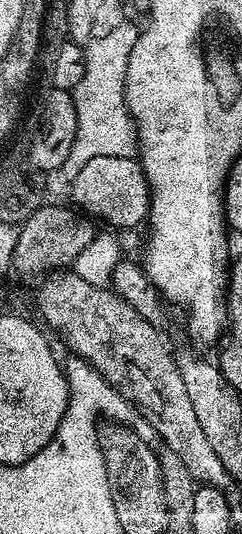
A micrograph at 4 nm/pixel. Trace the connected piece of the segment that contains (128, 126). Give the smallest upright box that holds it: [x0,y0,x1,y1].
[72,20,140,166]

